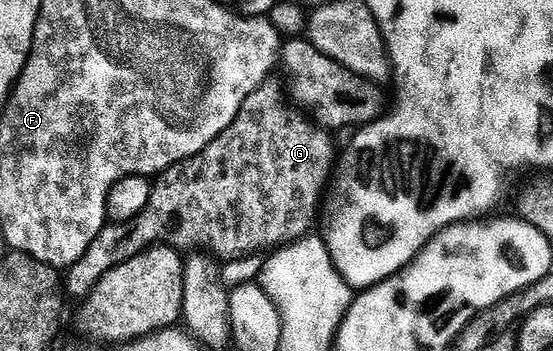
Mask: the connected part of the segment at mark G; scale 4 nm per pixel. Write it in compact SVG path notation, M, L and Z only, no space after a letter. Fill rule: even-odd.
M270 77L250 97L246 97L246 101L242 105L238 117L234 117L231 125L210 145L206 145L204 151L200 151L194 157L174 164L173 167L166 168L159 175L155 176L148 204L142 209L142 213L138 213L138 217L134 217L125 223L112 223L101 229L98 237L94 237L94 241L90 241L90 249L86 249L86 253L73 267L67 268L66 291L69 296L87 296L91 292L92 287L100 281L101 277L108 270L112 270L116 266L130 261L136 255L141 255L149 247L159 247L161 245L175 247L181 253L207 253L216 261L229 261L247 259L249 256L259 256L261 253L271 252L273 249L279 249L287 244L295 243L297 239L303 239L305 235L313 230L312 222L315 219L317 222L318 219L318 204L321 202L322 194L325 192L335 168L336 148L334 149L334 145L330 139L332 138L331 134L325 128L318 126L309 116L297 110L289 101L285 88L283 91L281 85L275 79L274 77Z

